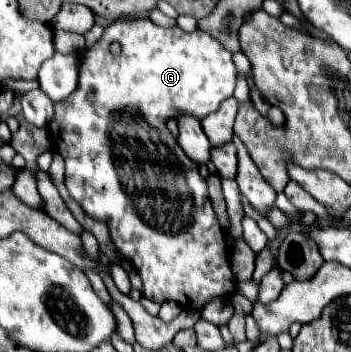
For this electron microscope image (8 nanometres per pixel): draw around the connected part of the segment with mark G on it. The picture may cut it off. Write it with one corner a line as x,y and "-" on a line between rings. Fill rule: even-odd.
138,18
116,20
106,26
102,38
80,54
78,88
70,98
54,104
54,118
48,124
48,132
56,152
66,162
70,196
88,216
108,224
112,242
136,266
144,282
144,296
158,304
174,300
184,310
200,310
212,298
232,296
236,290
226,234
208,198
208,184
200,176
198,166
176,148
176,142
166,140
166,120
180,114
202,120
226,98
232,98
234,88
236,70
232,54
210,38
210,34
202,30
184,32
178,26
160,28
148,18
-
112,42
122,46
118,56
110,52

